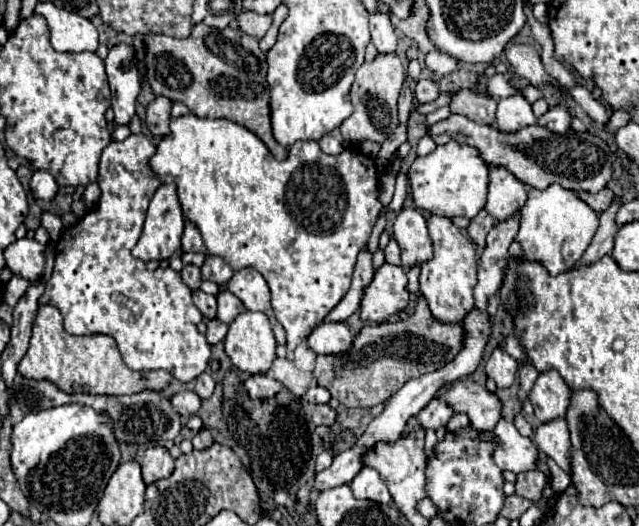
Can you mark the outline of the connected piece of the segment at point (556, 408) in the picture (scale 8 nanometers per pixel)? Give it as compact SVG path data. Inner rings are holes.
M541 372L529 392L537 420L545 422L555 420L557 416L565 416L565 410L569 406L569 392L571 388L557 372Z

